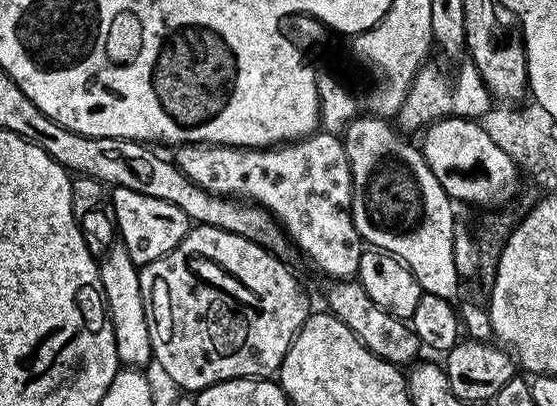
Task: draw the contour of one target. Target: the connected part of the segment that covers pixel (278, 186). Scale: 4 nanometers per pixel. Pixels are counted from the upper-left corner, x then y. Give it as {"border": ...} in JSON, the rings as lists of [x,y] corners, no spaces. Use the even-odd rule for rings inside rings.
{"border":[[[316,131],[294,143],[265,149],[241,149],[233,145],[181,145],[174,153],[173,160],[180,171],[205,192],[254,202],[268,209],[291,238],[294,248],[298,252],[300,249],[325,276],[345,281],[358,274],[365,242],[351,218],[351,160],[336,134]]]}

